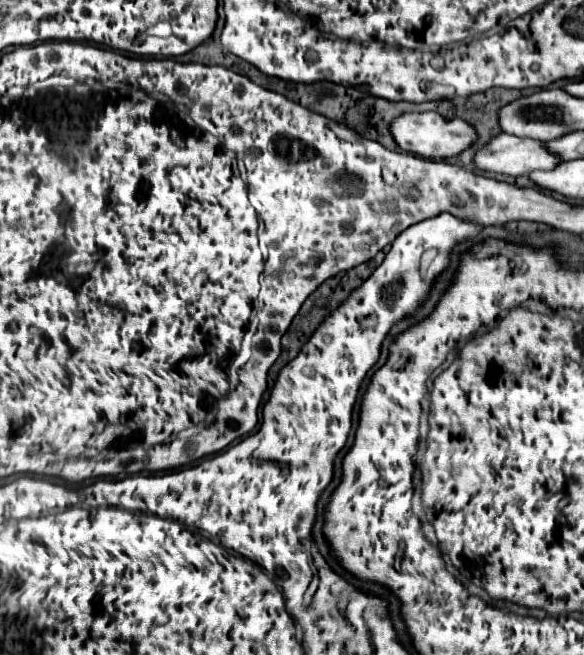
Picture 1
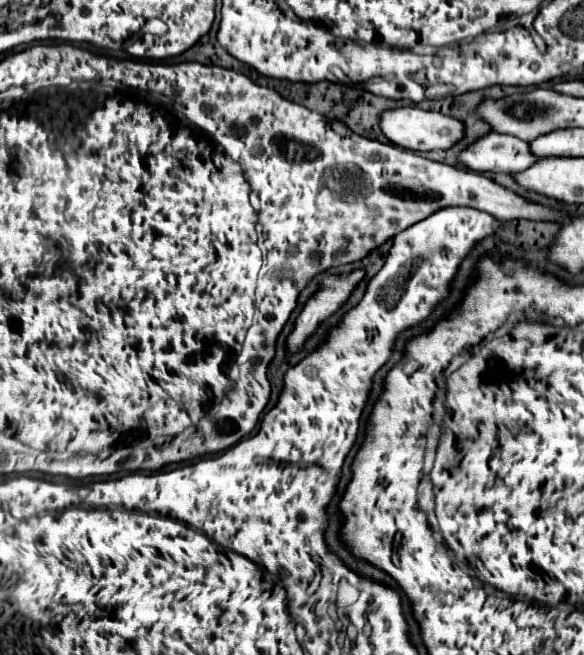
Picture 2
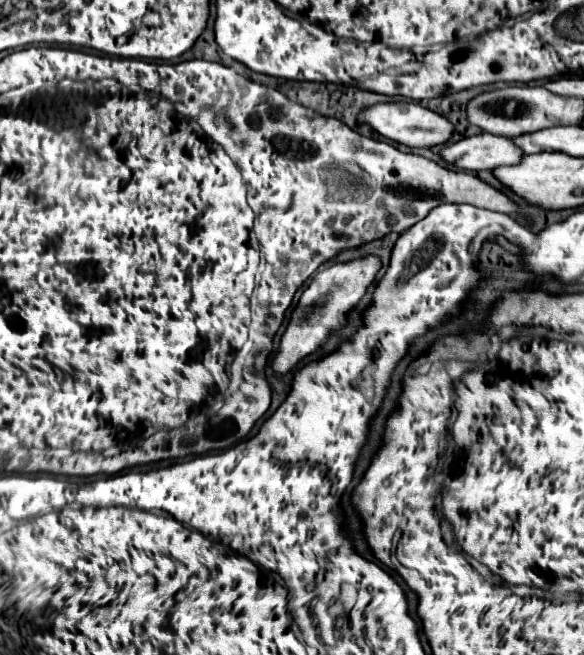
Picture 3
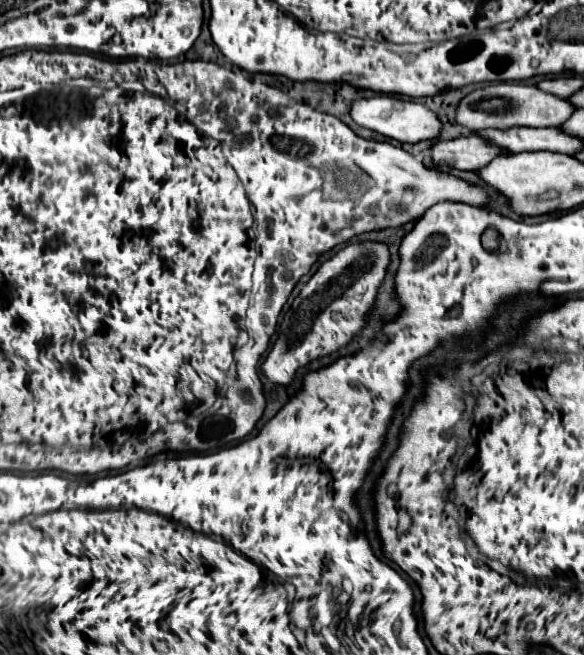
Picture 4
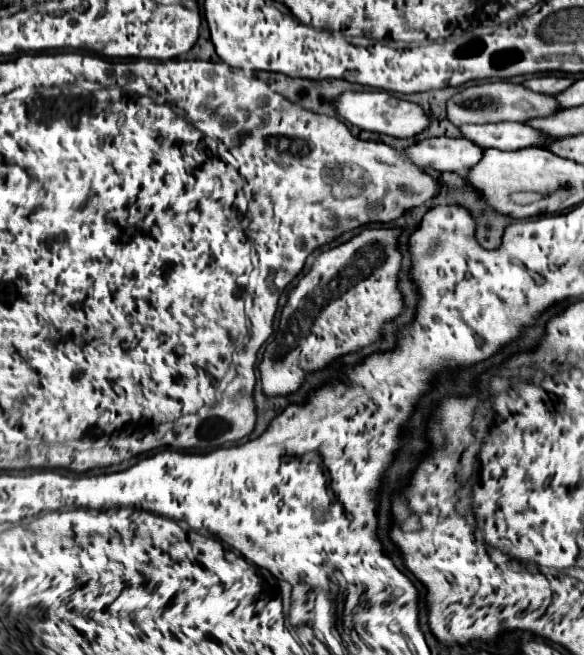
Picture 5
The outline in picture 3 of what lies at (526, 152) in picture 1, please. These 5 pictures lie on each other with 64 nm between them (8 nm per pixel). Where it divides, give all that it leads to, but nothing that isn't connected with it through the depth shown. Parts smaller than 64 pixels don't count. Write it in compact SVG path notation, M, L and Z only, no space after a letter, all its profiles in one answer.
M482 132L472 138L462 138L456 144L442 146L440 158L446 164L456 164L460 170L478 172L492 170L502 164L520 162L522 150L516 148L508 138Z

